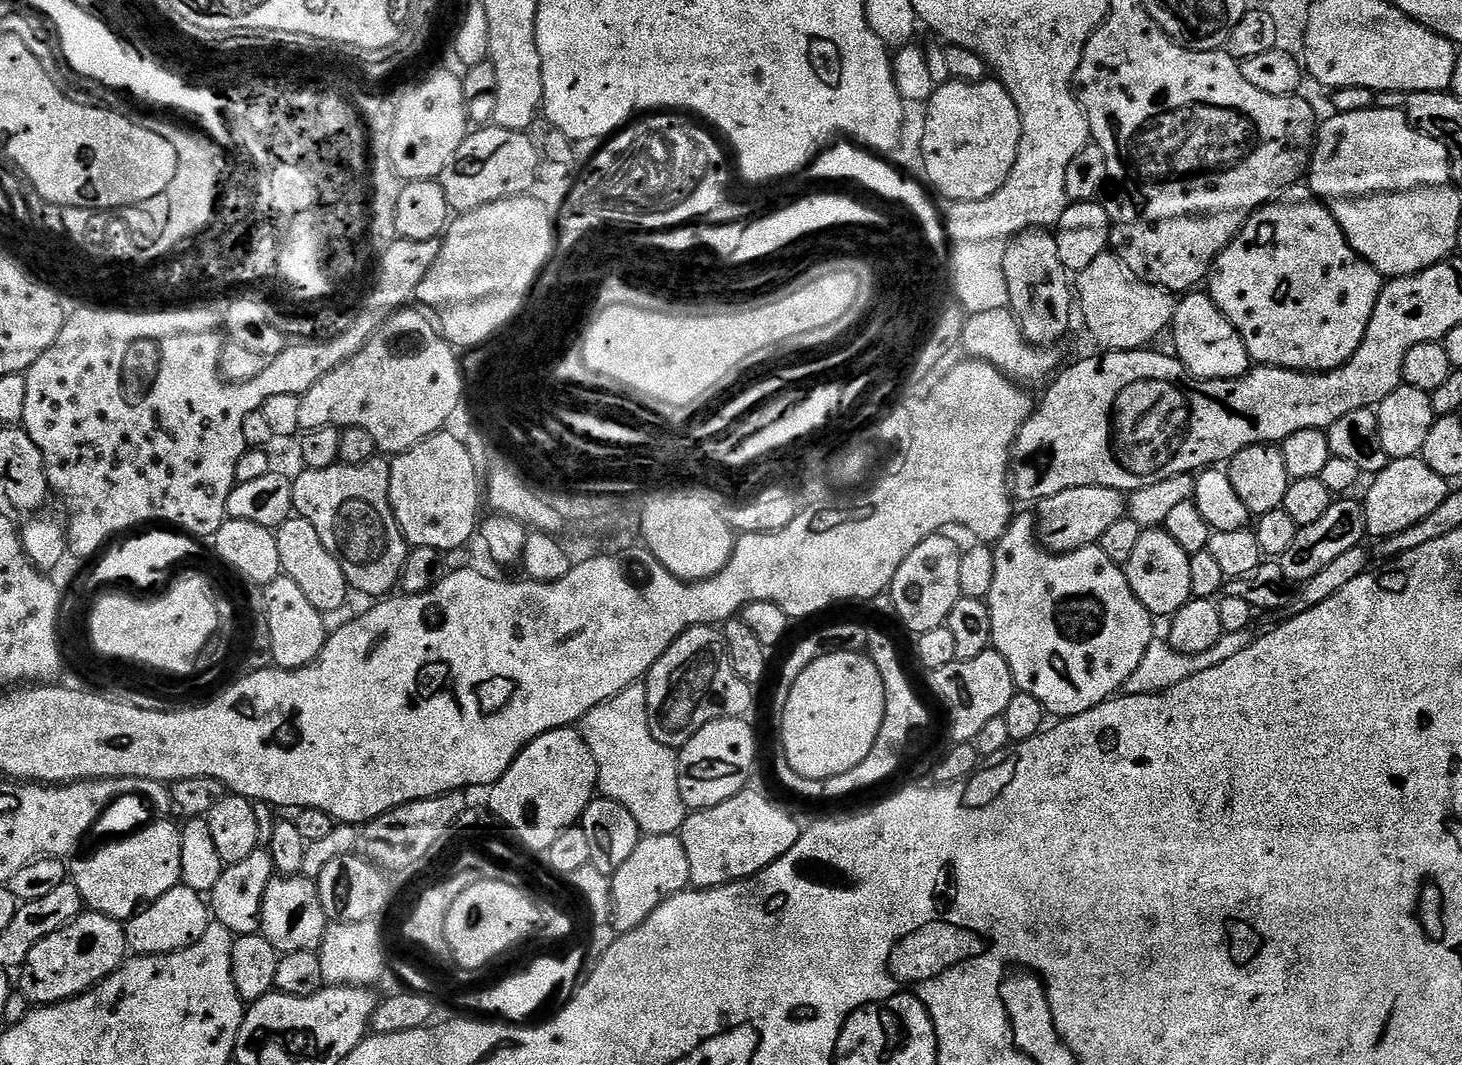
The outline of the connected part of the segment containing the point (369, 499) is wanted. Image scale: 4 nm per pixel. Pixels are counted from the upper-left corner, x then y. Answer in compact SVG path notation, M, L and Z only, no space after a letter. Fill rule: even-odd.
M377 458L365 464L337 463L329 468L310 468L301 471L300 477L292 480L295 515L301 516L314 530L318 530L318 538L322 538L322 546L338 558L338 566L342 566L342 574L346 574L349 589L361 592L364 596L384 598L399 585L400 575L404 572L404 563L408 561L410 545L404 539L402 530L394 518L394 510L390 502L390 470L391 463L387 459Z

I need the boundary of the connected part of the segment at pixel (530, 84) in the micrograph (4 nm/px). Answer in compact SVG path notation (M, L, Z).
M532 4L512 8L504 16L492 16L488 60L498 74L496 109L492 115L495 127L519 132L531 129L544 102L542 86L542 58L538 54L536 31L532 29Z

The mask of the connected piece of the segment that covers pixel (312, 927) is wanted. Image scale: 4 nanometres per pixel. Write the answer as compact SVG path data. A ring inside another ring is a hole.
M304 875L280 876L273 878L270 886L266 886L260 911L260 932L277 952L316 952L324 941L329 923L326 910L322 910L322 898L316 889L315 879Z

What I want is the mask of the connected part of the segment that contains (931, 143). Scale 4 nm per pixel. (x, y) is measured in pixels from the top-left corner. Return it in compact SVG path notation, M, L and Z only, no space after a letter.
M985 78L978 82L949 80L937 87L926 105L928 113L924 116L924 137L920 140L920 152L924 155L924 172L928 175L927 183L937 188L948 202L961 200L974 202L990 198L1010 178L1014 158L1022 138L1022 122L1014 98L995 78Z

